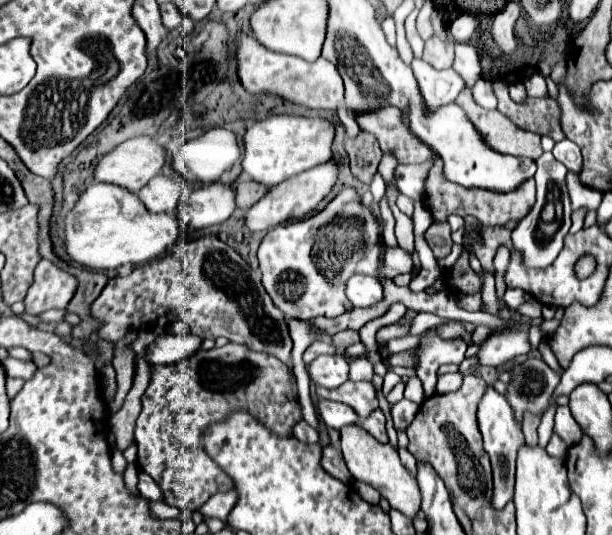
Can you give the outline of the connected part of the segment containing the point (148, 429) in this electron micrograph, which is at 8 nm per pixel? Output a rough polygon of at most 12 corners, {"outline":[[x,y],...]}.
{"outline":[[232,342],[152,366],[138,466],[192,514],[234,488],[200,440],[238,410],[290,438],[292,370]]}

